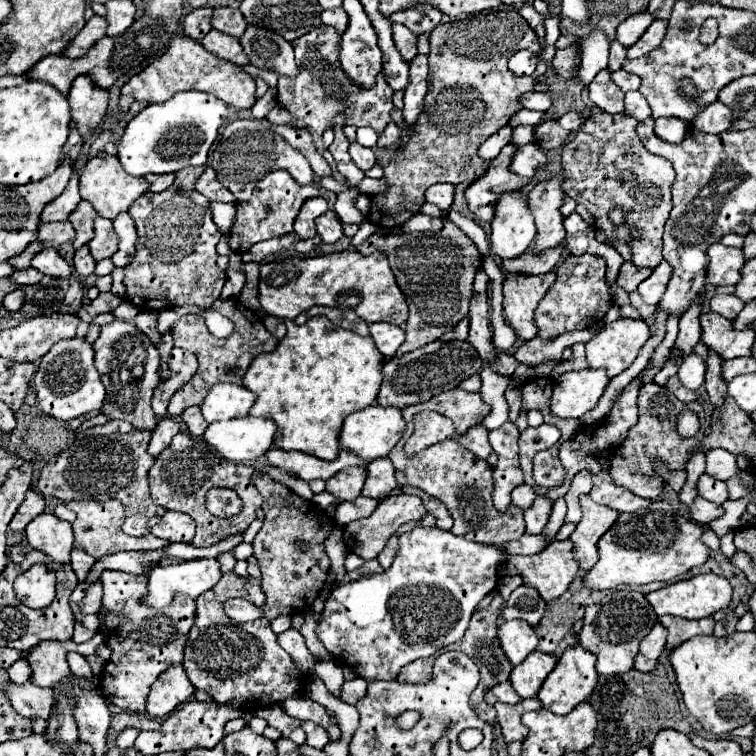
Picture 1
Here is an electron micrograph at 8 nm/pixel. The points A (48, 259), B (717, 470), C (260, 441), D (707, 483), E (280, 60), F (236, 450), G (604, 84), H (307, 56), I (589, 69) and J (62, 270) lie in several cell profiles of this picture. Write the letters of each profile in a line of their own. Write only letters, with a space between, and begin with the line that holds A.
A J
B
C F
D
E
G
H
I

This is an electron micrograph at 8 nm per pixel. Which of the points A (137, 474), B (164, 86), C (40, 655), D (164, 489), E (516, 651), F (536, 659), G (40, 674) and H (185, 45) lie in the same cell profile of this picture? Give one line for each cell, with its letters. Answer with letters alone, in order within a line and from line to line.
A
B H
C G
D
E
F

